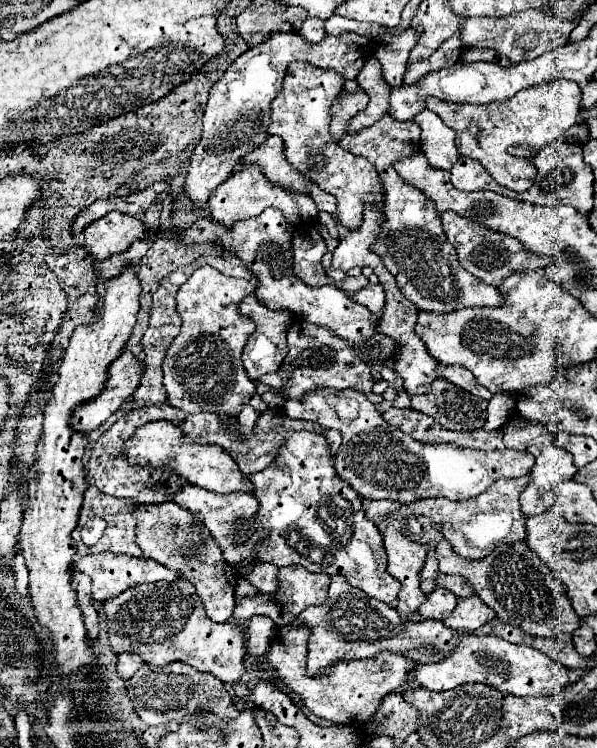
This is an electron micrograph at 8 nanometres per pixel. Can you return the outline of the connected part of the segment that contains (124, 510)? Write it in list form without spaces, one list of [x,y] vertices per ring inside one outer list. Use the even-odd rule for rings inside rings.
[[[90,485],[90,487],[86,489],[86,495],[84,495],[84,505],[82,505],[82,511],[80,511],[78,527],[76,527],[76,531],[72,533],[72,537],[74,537],[74,541],[76,541],[78,555],[84,557],[84,555],[98,555],[98,553],[108,551],[108,553],[114,553],[114,555],[142,557],[142,549],[136,545],[136,539],[134,539],[134,529],[136,529],[134,525],[136,525],[136,519],[134,519],[134,515],[130,513],[130,503],[128,503],[128,499],[116,499],[116,497],[104,495],[104,493],[100,493],[94,485]],[[92,517],[102,517],[102,519],[106,519],[108,527],[102,539],[100,539],[96,545],[88,547],[88,545],[84,545],[82,539],[80,539],[80,529],[82,529],[82,527],[86,525],[86,521],[92,519]]]

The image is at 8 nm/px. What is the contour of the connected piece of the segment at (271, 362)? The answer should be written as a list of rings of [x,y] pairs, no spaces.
[[[254,295],[244,297],[244,299],[240,301],[240,305],[238,305],[238,311],[240,311],[242,317],[248,317],[250,321],[256,323],[256,331],[254,331],[254,335],[248,339],[248,343],[246,343],[246,347],[244,347],[244,353],[242,353],[244,369],[246,369],[248,377],[250,377],[252,381],[256,381],[256,379],[260,379],[264,373],[274,373],[274,371],[282,365],[282,361],[284,361],[286,353],[288,353],[286,333],[284,333],[284,331],[286,331],[286,325],[290,323],[290,319],[292,319],[294,315],[292,315],[292,311],[272,311],[272,309],[264,307],[264,305],[256,303],[256,297],[254,297]]]

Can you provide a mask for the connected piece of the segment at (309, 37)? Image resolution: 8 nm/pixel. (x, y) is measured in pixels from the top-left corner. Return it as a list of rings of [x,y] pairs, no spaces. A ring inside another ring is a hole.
[[[308,17],[304,23],[302,23],[302,29],[300,29],[300,35],[308,41],[308,43],[320,43],[324,37],[326,37],[326,31],[324,31],[324,25],[318,17]]]

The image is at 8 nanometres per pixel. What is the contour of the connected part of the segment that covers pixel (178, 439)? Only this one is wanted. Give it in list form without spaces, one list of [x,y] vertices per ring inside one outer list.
[[[156,421],[140,427],[140,431],[136,431],[136,435],[128,441],[128,461],[150,467],[172,467],[190,483],[218,495],[230,495],[232,491],[252,493],[250,479],[238,469],[236,461],[222,447],[216,445],[204,447],[200,443],[188,443],[180,435],[180,429],[172,427],[172,423]]]

